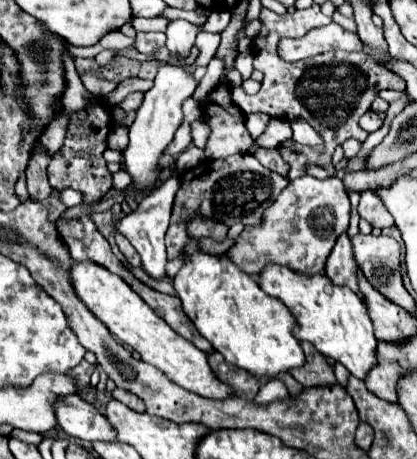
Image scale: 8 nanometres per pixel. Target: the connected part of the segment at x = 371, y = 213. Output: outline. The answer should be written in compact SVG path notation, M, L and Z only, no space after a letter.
M373 190L361 192L361 202L359 202L357 210L359 210L359 216L363 220L367 220L375 228L389 228L389 226L393 226L391 214L387 212L387 208L383 208L383 202L375 196Z

